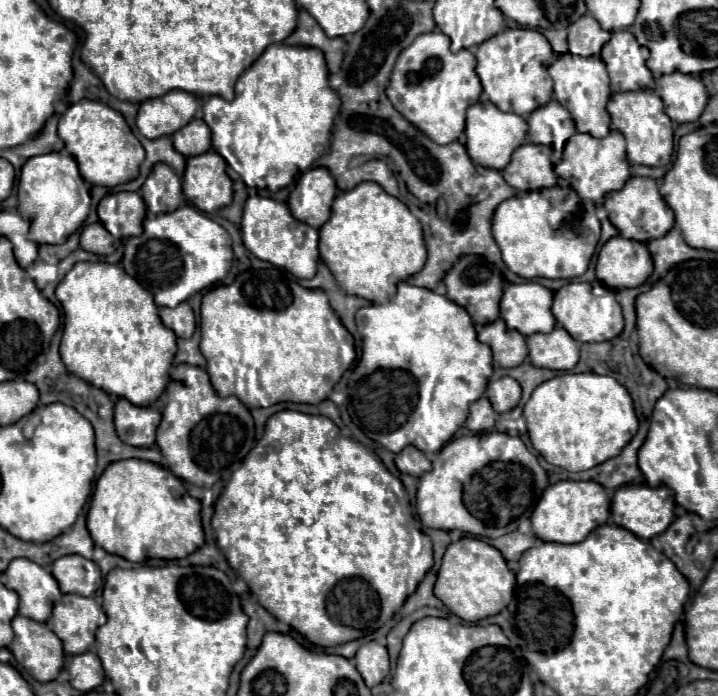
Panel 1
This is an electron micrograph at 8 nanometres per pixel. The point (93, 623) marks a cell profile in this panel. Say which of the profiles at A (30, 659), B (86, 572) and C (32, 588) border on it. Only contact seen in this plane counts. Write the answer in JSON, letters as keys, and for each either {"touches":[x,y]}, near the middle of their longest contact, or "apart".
{"A":{"touches":[57,637]},"B":{"touches":[75,593]},"C":{"touches":[53,608]}}

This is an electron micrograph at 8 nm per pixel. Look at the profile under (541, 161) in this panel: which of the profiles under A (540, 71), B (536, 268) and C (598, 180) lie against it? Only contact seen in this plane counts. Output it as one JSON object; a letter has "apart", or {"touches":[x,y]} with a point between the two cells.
{"A":"apart","B":{"touches":[537,190]},"C":{"touches":[555,173]}}

